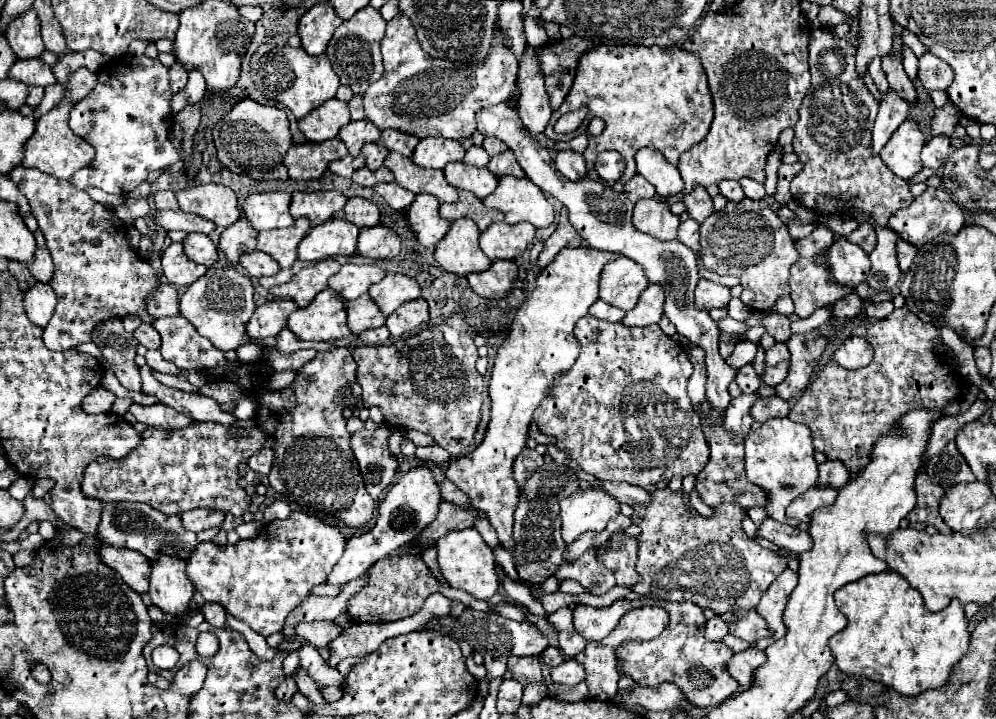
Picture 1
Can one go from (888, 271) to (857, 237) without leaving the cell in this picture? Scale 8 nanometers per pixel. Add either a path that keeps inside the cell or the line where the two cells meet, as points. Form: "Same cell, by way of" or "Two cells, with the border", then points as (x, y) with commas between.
Two cells, with the border (869, 255), (870, 252), (874, 250), (877, 244), (876, 232)

